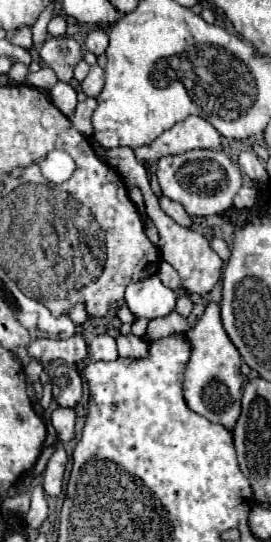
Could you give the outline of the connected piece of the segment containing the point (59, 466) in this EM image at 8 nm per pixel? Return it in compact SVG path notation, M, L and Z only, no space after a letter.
M57 448L53 456L47 462L45 474L43 474L43 488L47 496L59 496L63 488L63 474L67 468L67 452L65 448Z

